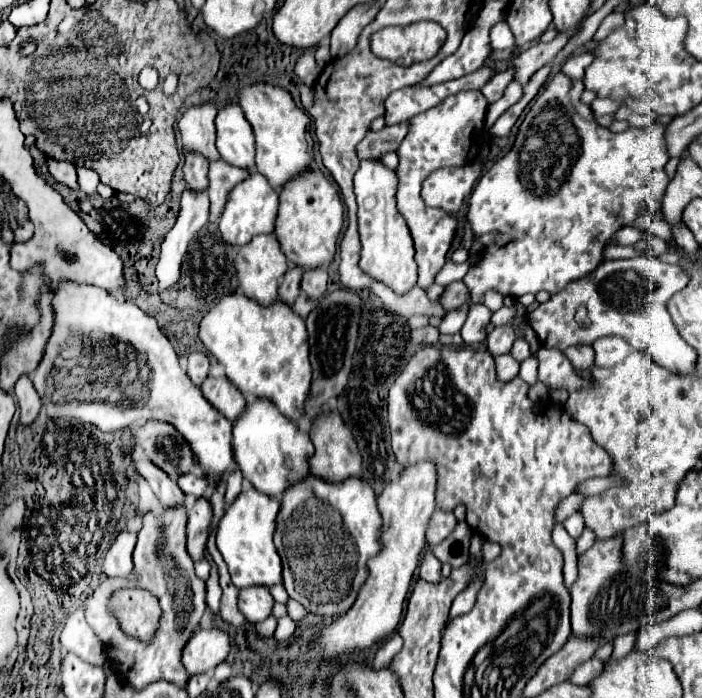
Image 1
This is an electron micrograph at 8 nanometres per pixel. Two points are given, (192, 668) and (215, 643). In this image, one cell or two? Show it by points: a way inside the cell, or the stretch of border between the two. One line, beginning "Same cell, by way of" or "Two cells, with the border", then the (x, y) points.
Same cell, by way of (205, 655)

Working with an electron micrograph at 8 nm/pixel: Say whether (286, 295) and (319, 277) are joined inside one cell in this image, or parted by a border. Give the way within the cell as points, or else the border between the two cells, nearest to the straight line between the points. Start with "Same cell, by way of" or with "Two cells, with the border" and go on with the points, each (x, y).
Two cells, with the border (301, 292), (300, 283), (303, 275), (303, 270)

